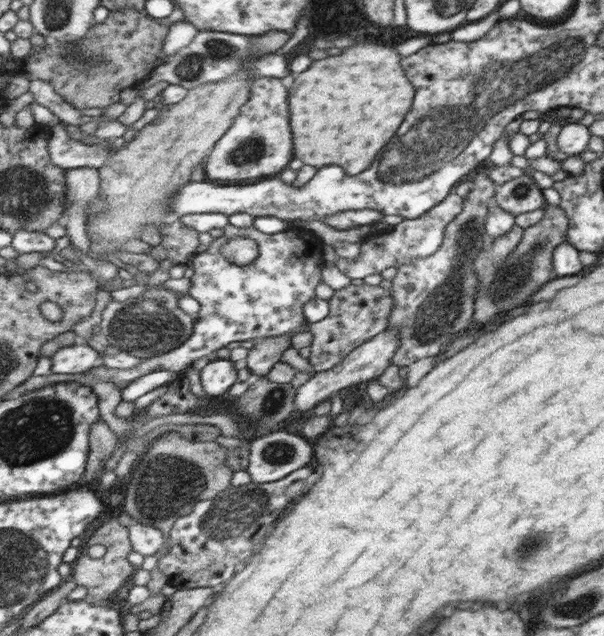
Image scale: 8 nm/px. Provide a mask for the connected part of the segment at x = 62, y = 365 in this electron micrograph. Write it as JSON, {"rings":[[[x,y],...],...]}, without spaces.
{"rings":[[[80,341],[76,345],[60,349],[53,356],[52,371],[63,375],[96,371],[101,363],[100,356],[100,349],[96,349],[96,345],[87,345]]]}

